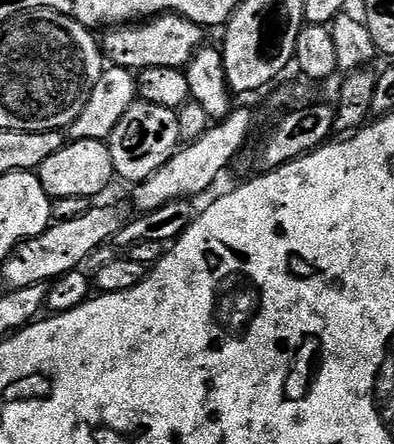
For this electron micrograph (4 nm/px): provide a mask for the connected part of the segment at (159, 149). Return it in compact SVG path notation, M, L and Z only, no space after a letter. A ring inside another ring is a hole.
M137 101L122 117L107 145L119 178L124 178L128 185L146 181L146 177L158 173L158 169L162 169L162 165L166 165L182 146L178 114L171 107Z

